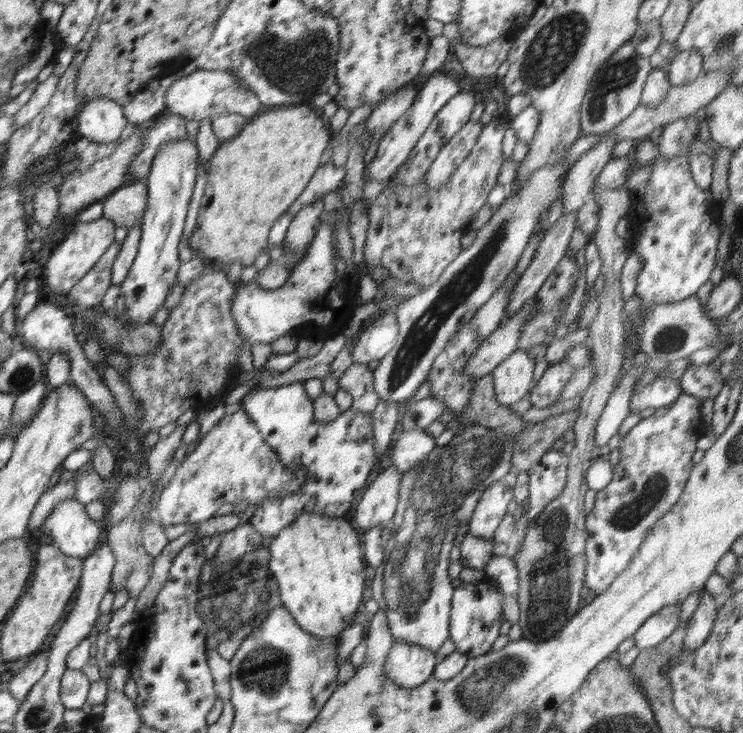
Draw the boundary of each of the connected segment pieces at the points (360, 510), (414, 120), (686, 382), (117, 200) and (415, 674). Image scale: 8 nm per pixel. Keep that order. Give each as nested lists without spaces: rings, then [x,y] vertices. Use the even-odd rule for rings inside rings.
[[[391,466],[377,476],[366,488],[354,512],[354,522],[362,529],[363,534],[372,528],[388,525],[396,513],[402,473]]]
[[[441,72],[432,75],[419,90],[419,95],[416,97],[414,104],[391,126],[388,133],[384,134],[384,137],[380,139],[378,149],[376,149],[376,156],[371,160],[371,164],[364,169],[364,179],[368,177],[384,184],[405,161],[405,158],[410,155],[410,152],[432,122],[433,116],[453,96],[462,91],[460,84],[454,78],[448,78]]]
[[[712,361],[709,364],[688,365],[681,376],[681,391],[694,398],[713,398],[722,390],[725,380],[720,375],[719,366]]]
[[[137,180],[134,184],[121,185],[112,191],[103,202],[103,217],[111,220],[116,227],[132,228],[135,224],[140,225],[143,221],[143,213],[147,209],[147,182]]]
[[[397,641],[383,662],[383,676],[400,688],[416,688],[433,676],[435,653],[423,646]]]

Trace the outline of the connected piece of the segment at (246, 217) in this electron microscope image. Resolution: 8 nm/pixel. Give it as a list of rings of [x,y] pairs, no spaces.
[[[309,103],[278,110],[264,109],[260,115],[251,118],[234,139],[222,143],[207,164],[207,184],[200,202],[197,225],[188,240],[195,256],[227,266],[232,262],[240,262],[243,268],[253,265],[260,252],[269,250],[267,238],[272,225],[294,204],[320,168],[321,156],[328,149],[332,137],[327,119]]]

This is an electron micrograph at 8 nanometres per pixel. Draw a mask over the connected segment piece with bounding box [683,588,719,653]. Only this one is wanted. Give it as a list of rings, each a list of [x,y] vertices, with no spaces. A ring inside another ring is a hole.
[[[704,588],[699,592],[699,605],[694,616],[688,621],[687,643],[683,645],[684,651],[693,653],[696,647],[702,646],[716,622],[719,607],[713,597]]]

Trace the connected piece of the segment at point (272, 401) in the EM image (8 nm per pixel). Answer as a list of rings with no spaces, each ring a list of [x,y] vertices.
[[[296,382],[290,385],[278,387],[262,387],[256,385],[245,395],[242,410],[256,424],[264,442],[273,448],[278,455],[278,460],[285,467],[302,466],[307,468],[307,476],[304,489],[287,499],[264,500],[262,505],[254,512],[249,520],[256,533],[266,538],[274,538],[284,527],[294,523],[296,518],[304,513],[316,513],[332,519],[345,517],[358,494],[358,490],[364,487],[370,472],[379,463],[373,443],[373,432],[371,415],[348,409],[341,412],[333,421],[319,423],[313,417],[313,399],[311,399],[304,388],[304,383]]]

